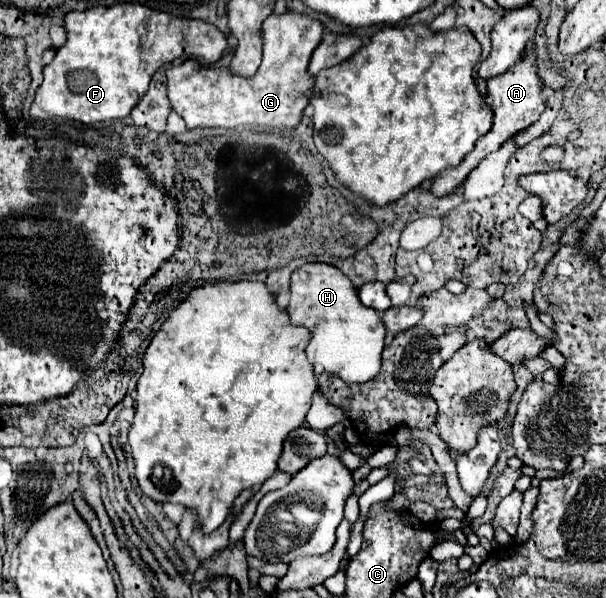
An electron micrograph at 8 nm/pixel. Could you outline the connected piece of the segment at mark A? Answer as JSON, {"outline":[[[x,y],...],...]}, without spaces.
{"outline":[[[529,44],[529,46],[525,48],[523,60],[521,60],[519,64],[515,64],[515,66],[513,66],[511,70],[507,70],[505,74],[501,74],[501,76],[497,76],[497,78],[491,78],[491,80],[487,82],[487,104],[489,104],[489,108],[493,110],[493,128],[489,130],[487,136],[483,136],[483,138],[475,144],[475,150],[469,152],[469,154],[463,158],[463,162],[461,162],[459,166],[443,170],[443,172],[433,180],[433,184],[431,184],[431,194],[437,196],[437,198],[443,198],[443,196],[455,192],[455,190],[465,182],[465,178],[469,176],[469,172],[475,170],[487,154],[499,150],[499,148],[503,146],[503,142],[507,142],[507,140],[513,138],[517,132],[521,132],[521,130],[525,130],[527,126],[531,126],[533,122],[537,122],[539,116],[541,116],[543,110],[545,110],[545,102],[541,100],[539,90],[541,90],[541,80],[539,80],[539,76],[537,76],[537,64],[535,64],[535,54],[533,54],[533,44]]]}

